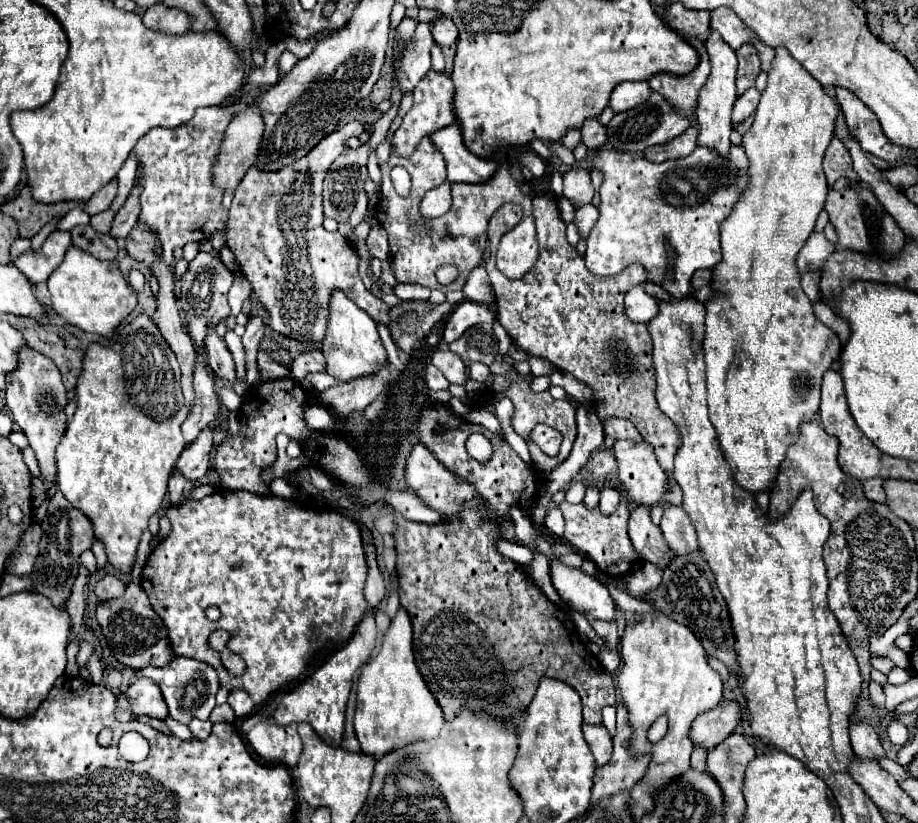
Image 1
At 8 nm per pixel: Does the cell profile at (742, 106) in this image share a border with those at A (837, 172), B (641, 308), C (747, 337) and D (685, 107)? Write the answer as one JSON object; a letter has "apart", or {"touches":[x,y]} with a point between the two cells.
{"A":"apart","B":"apart","C":{"touches":[757,104]},"D":"apart"}

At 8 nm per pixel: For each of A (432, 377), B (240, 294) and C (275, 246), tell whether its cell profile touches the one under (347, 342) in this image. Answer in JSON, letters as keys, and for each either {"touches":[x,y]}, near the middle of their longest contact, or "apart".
{"A":"apart","B":"apart","C":{"touches":[351,301]}}

